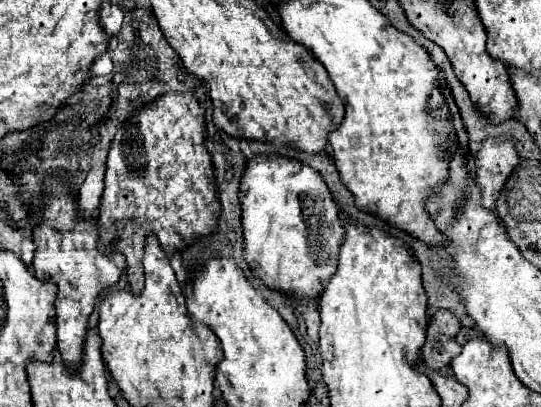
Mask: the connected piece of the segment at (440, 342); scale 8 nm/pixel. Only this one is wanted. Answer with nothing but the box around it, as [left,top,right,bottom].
[421,310,461,368]

